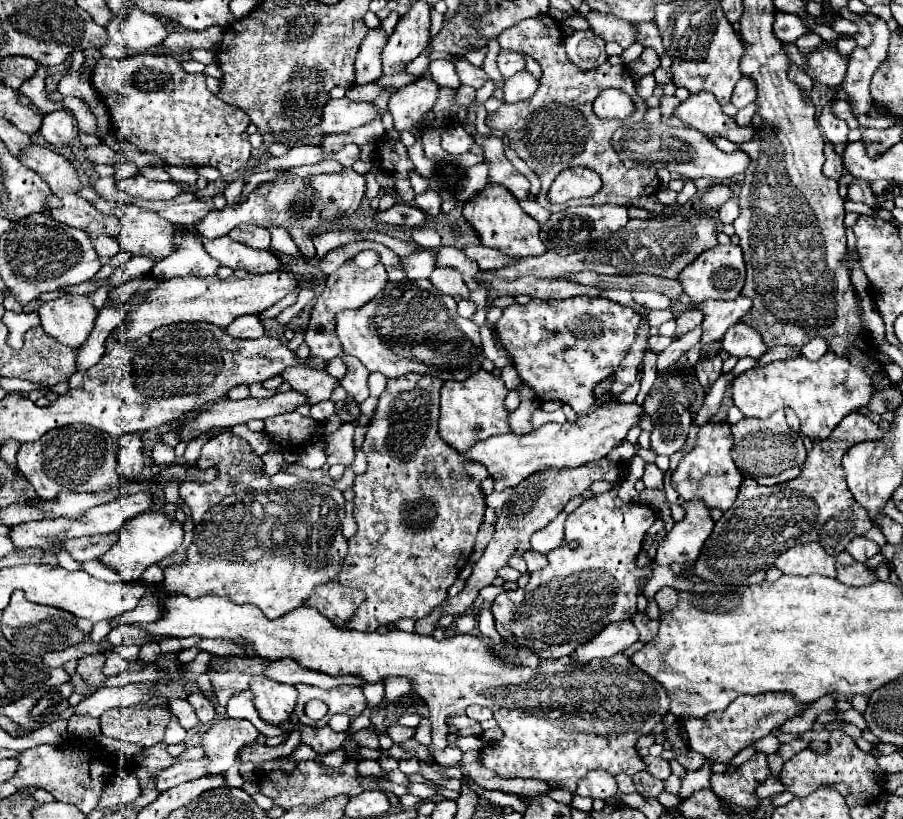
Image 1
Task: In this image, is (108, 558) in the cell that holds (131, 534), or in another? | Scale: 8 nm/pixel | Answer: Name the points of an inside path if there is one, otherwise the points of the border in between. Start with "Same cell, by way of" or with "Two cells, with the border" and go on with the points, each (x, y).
Same cell, by way of (131, 554)

